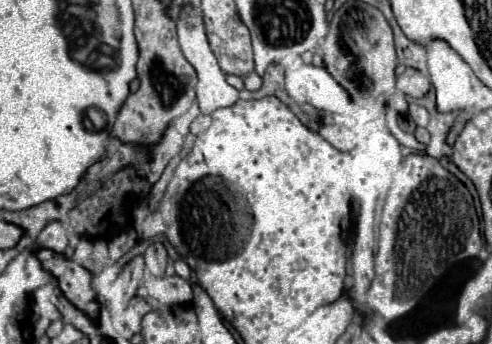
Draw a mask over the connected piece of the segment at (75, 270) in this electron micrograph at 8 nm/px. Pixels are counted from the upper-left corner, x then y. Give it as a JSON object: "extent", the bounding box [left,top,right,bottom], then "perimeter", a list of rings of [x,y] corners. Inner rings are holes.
{"extent":[34,248,100,326],"perimeter":[[[38,248],[34,254],[42,268],[56,278],[62,296],[78,310],[82,310],[94,326],[100,326],[100,302],[98,290],[94,286],[94,274],[60,252]]]}

